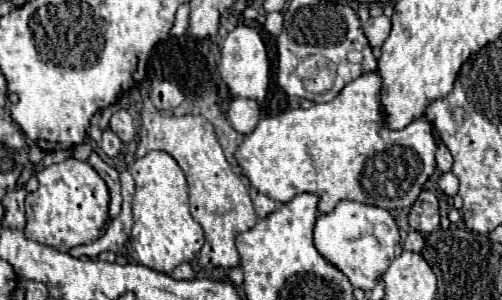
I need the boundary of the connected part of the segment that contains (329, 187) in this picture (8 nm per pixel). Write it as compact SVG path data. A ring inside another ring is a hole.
M377 71L365 73L343 87L343 91L329 103L315 103L309 109L289 109L275 117L263 117L257 127L243 139L237 149L237 163L255 191L273 201L287 203L299 193L319 195L319 213L331 213L341 199L377 205L381 209L411 207L423 183L435 171L437 141L433 125L427 117L417 117L409 127L391 131L383 123L379 101L381 75Z

